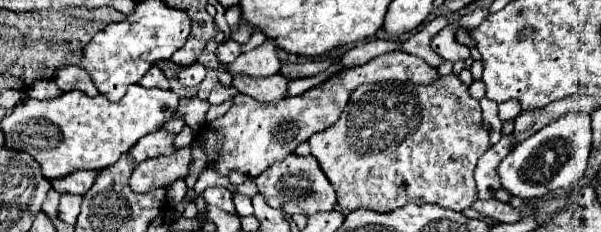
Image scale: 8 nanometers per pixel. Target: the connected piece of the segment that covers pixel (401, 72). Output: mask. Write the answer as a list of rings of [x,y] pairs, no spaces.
[[[392,51],[374,57],[366,65],[346,67],[336,75],[332,75],[330,79],[326,79],[324,83],[308,89],[306,93],[298,97],[280,99],[278,103],[258,103],[256,99],[238,93],[228,113],[202,127],[198,139],[206,147],[208,167],[214,167],[222,175],[228,175],[232,169],[238,169],[246,177],[254,179],[262,171],[266,171],[272,163],[294,153],[294,149],[302,141],[308,141],[310,135],[324,131],[326,127],[336,123],[346,103],[350,101],[354,87],[360,87],[364,83],[382,83],[382,81],[424,85],[424,83],[434,83],[438,79],[440,79],[438,71],[428,63],[424,63],[420,57],[406,55],[404,51]]]

